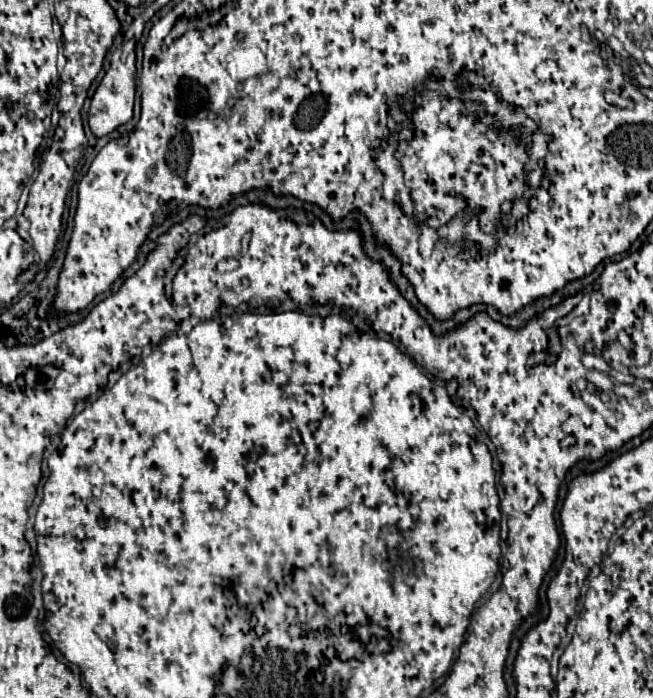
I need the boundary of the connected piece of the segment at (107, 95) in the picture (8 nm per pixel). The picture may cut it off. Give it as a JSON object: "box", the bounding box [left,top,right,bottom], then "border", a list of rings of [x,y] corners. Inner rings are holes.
{"box":[88,54,136,137],"border":[[[136,54],[128,55],[120,74],[115,74],[115,65],[111,64],[102,83],[98,85],[90,109],[88,125],[96,137],[104,137],[128,123],[134,115],[134,97],[136,97]]]}

